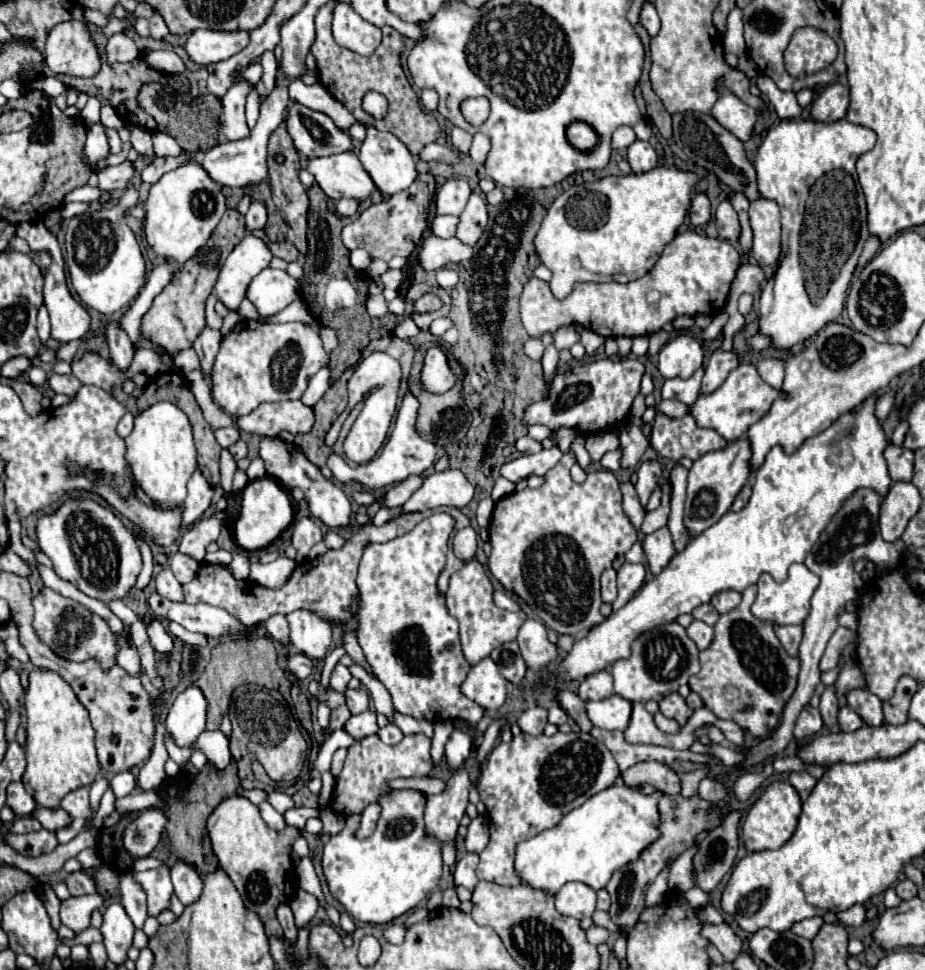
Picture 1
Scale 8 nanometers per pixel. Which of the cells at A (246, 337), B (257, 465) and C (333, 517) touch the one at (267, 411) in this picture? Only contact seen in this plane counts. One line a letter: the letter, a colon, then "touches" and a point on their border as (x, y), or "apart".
A: touches (265, 402)
B: apart
C: touches (267, 436)

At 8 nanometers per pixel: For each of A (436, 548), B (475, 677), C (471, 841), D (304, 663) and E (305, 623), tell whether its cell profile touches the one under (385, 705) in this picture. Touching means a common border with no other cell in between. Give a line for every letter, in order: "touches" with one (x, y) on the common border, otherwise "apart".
A: touches (386, 690)
B: apart
C: apart
D: apart
E: apart

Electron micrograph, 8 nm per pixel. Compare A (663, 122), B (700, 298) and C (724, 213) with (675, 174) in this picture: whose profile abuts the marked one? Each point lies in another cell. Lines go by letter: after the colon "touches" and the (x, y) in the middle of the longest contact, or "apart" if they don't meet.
A: apart
B: touches (611, 280)
C: apart

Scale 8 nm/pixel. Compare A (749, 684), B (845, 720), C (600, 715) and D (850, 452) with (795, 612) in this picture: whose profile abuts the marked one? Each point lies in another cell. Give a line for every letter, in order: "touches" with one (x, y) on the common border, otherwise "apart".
A: touches (753, 614)
B: apart
C: apart
D: touches (772, 576)

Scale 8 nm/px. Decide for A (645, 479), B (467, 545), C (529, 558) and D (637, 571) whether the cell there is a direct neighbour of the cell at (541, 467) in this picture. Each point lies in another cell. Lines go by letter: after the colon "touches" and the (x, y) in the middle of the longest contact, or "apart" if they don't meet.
A: apart
B: apart
C: touches (553, 466)
D: apart

